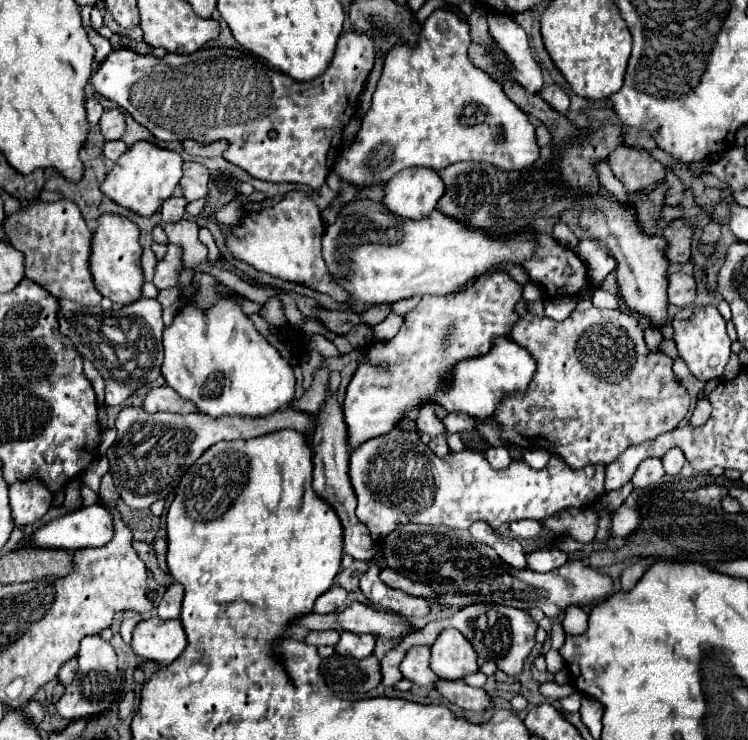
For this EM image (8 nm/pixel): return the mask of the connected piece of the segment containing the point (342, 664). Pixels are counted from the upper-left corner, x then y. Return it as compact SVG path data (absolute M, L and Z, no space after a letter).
M335 653L333 657L321 661L321 673L329 689L337 697L349 701L365 697L381 683L381 665L375 655L365 659L349 659Z

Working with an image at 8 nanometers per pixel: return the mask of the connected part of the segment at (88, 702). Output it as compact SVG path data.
M87 635L81 641L79 651L79 671L73 683L65 689L63 697L57 701L57 713L69 721L79 719L91 719L99 713L105 713L111 709L111 705L117 701L123 687L123 677L117 669L117 655L109 641L105 641L101 635Z

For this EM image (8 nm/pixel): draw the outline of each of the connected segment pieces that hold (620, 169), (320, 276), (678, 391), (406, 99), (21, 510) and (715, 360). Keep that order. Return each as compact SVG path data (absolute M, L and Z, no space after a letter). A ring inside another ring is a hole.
M617 147L609 155L609 167L625 185L627 193L637 193L665 179L665 167L651 157L649 151Z
M291 191L269 209L247 213L237 227L221 225L221 229L227 235L227 247L231 249L233 257L245 261L257 271L281 281L305 285L313 291L333 297L337 303L345 303L349 299L349 293L345 293L341 285L333 283L333 277L321 255L321 235L325 231L321 211L303 191Z
M591 307L583 313L579 311L573 311L565 321L553 321L549 317L523 317L519 319L513 329L511 329L511 339L525 347L535 363L537 363L537 371L529 383L529 387L525 391L521 391L519 395L521 397L509 397L505 395L499 403L497 403L497 409L495 409L495 421L499 423L499 429L501 429L501 439L509 445L517 445L517 447L523 447L523 449L545 449L557 457L561 457L571 469L581 469L585 465L609 465L611 461L617 459L617 455L621 455L627 447L631 447L633 443L643 443L643 441L649 441L649 439L655 439L659 437L661 433L667 433L675 427L679 427L679 423L685 419L687 415L687 409L689 409L689 393L687 389L683 387L683 383L675 377L673 373L673 359L667 357L665 353L655 353L651 351L645 341L643 341L643 327L639 323L639 319L635 315L631 315L629 311L623 311L623 309L597 309L597 307Z
M435 9L427 19L425 23L421 25L421 33L419 33L419 41L415 47L409 47L407 43L397 43L391 47L389 55L385 57L385 63L383 63L383 71L381 71L381 77L379 77L379 83L377 83L377 89L373 93L373 103L369 107L369 111L363 115L361 119L361 129L355 137L355 143L343 151L343 155L337 159L335 163L335 173L341 175L343 181L351 181L359 187L369 187L369 185L383 185L387 183L393 175L397 175L399 171L403 169L409 169L409 167L429 167L433 171L439 171L447 165L453 165L453 163L459 163L459 161L487 161L487 163L493 163L495 167L499 169L505 169L505 171L521 171L529 165L533 165L539 157L539 147L535 143L535 129L533 125L529 123L529 119L525 117L525 113L521 113L521 109L515 107L513 101L507 99L507 95L503 93L503 87L493 81L489 75L485 75L481 69L477 69L469 57L467 57L467 47L469 47L469 25L465 19L461 19L459 15L451 13L451 11L445 11L445 9Z
M25 481L9 487L9 505L15 527L25 527L39 521L51 507L51 493L41 481Z
M705 307L695 311L691 321L673 321L673 339L677 343L679 355L685 359L689 371L699 379L699 381L709 381L709 379L721 379L723 369L731 357L731 339L725 329L727 321L721 317L721 313L715 307Z

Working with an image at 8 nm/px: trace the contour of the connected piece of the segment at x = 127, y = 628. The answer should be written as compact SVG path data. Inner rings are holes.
M129 612L125 615L125 619L120 627L120 635L125 643L131 643L133 630L137 623L139 623L142 619L142 616L135 612Z

